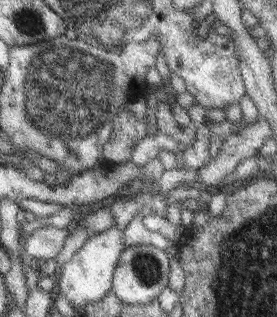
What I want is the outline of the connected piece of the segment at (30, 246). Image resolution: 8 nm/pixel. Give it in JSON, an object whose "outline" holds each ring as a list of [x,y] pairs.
{"outline":[[[45,226],[31,233],[22,242],[23,256],[26,263],[31,261],[45,261],[54,259],[69,235],[66,229],[52,228]]]}

